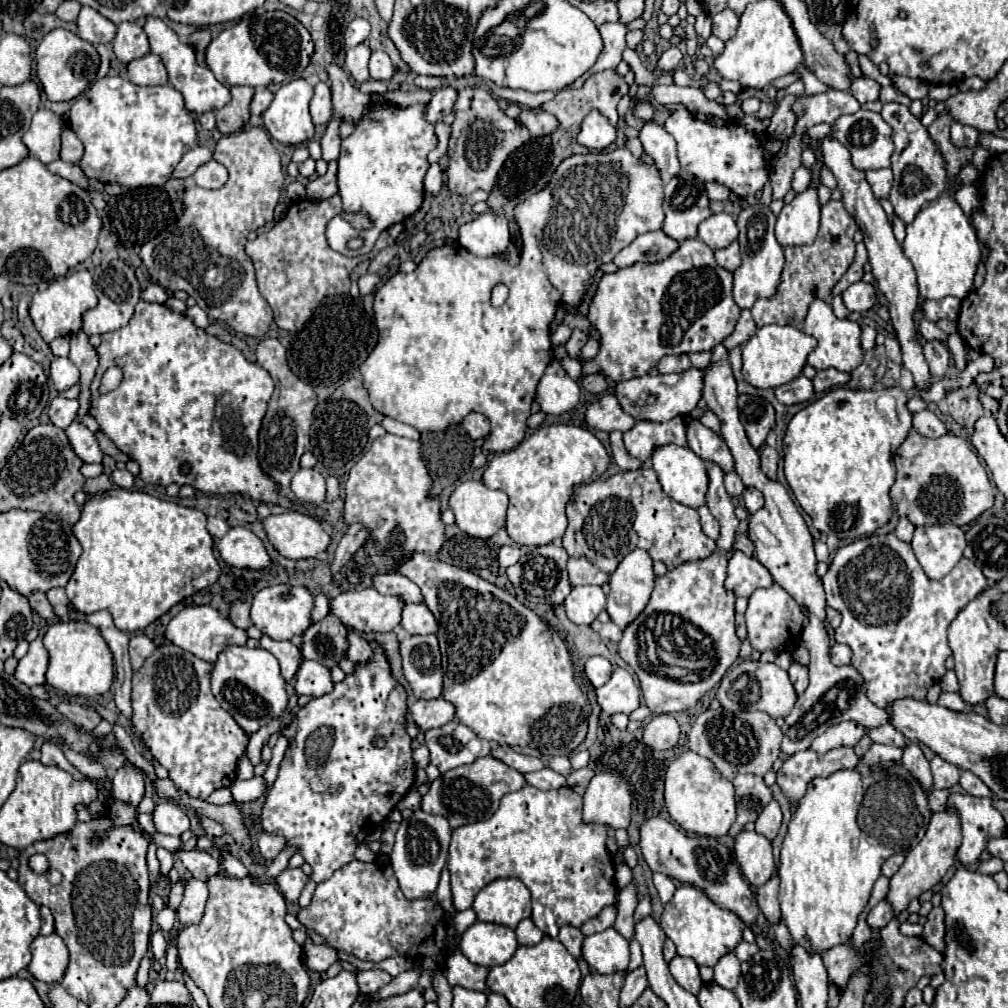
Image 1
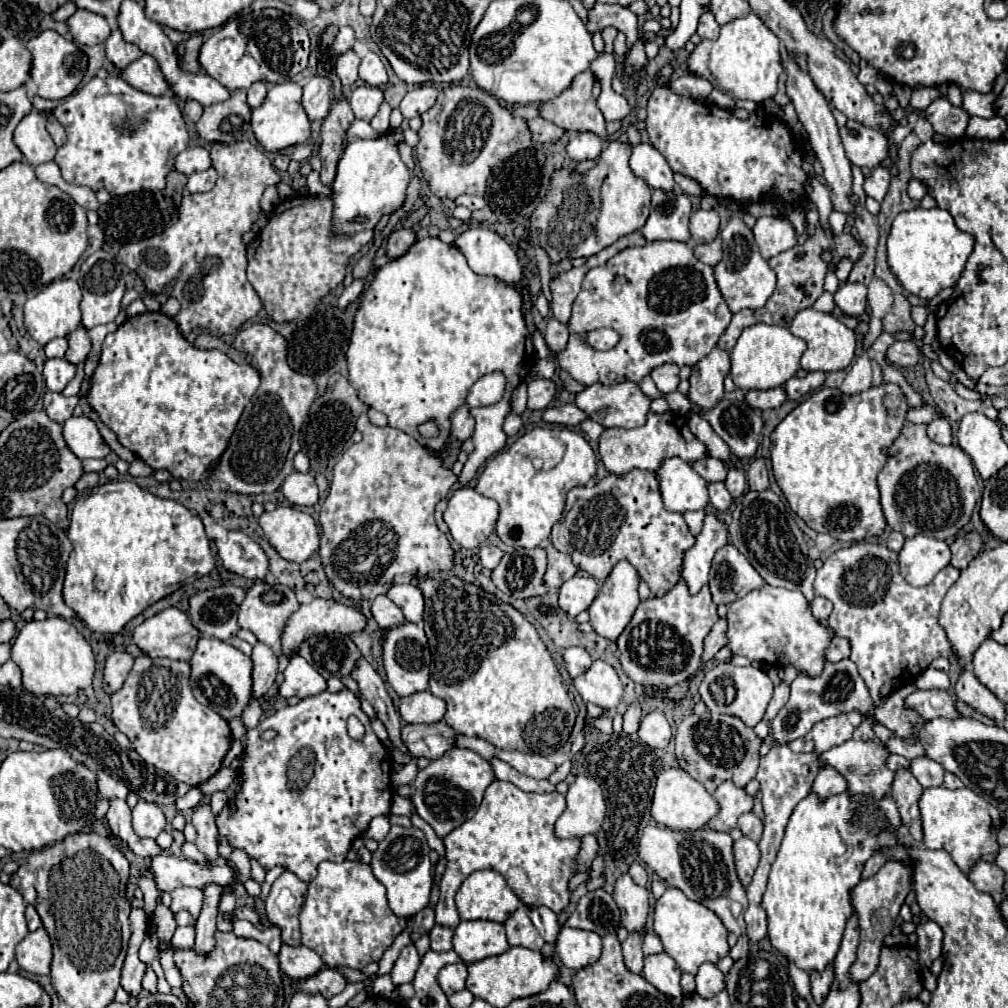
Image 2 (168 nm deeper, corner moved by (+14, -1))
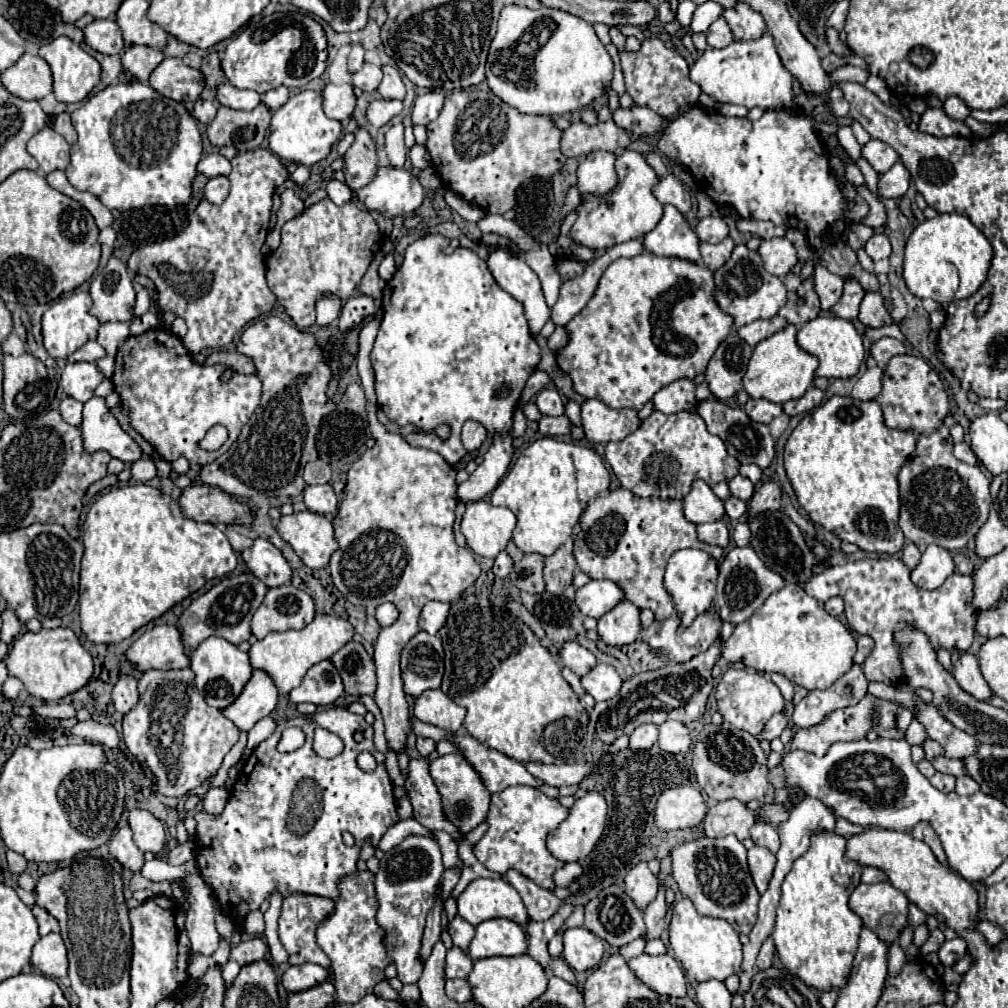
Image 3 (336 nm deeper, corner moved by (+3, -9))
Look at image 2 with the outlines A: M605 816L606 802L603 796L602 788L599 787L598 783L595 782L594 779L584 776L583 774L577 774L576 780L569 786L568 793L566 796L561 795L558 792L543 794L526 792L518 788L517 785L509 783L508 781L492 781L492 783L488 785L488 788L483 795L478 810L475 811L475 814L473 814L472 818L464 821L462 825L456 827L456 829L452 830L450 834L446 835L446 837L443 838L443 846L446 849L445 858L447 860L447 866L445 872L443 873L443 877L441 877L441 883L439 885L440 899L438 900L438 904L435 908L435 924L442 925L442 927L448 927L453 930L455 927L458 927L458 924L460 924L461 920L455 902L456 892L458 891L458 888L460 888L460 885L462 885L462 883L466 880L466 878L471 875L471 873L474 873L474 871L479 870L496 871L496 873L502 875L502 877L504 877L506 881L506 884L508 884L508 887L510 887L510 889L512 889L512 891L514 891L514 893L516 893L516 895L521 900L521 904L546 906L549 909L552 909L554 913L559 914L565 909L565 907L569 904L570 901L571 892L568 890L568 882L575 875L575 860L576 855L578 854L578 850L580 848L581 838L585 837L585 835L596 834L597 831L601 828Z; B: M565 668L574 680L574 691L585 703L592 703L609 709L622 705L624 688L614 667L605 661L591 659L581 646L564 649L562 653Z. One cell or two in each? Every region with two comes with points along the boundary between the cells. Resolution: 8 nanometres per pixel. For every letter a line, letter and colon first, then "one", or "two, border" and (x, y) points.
A: two, border (565, 796), (565, 808), (555, 820), (553, 832), (559, 838), (580, 839)
B: two, border (593, 661), (584, 671), (573, 678)

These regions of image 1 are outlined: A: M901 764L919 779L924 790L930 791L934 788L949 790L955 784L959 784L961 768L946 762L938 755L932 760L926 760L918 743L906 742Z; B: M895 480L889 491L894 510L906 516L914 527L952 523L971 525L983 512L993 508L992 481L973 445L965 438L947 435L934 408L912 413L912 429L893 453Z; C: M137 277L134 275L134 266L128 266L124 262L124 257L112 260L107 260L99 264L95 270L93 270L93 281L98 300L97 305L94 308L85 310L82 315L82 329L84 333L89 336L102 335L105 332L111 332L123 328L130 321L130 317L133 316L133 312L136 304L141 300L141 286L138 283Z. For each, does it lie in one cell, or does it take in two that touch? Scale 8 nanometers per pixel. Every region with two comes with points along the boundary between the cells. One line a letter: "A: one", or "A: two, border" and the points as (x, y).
A: two, border (929, 760), (931, 774), (933, 788)
B: two, border (911, 430), (913, 429), (921, 436), (931, 438), (946, 435)
C: one

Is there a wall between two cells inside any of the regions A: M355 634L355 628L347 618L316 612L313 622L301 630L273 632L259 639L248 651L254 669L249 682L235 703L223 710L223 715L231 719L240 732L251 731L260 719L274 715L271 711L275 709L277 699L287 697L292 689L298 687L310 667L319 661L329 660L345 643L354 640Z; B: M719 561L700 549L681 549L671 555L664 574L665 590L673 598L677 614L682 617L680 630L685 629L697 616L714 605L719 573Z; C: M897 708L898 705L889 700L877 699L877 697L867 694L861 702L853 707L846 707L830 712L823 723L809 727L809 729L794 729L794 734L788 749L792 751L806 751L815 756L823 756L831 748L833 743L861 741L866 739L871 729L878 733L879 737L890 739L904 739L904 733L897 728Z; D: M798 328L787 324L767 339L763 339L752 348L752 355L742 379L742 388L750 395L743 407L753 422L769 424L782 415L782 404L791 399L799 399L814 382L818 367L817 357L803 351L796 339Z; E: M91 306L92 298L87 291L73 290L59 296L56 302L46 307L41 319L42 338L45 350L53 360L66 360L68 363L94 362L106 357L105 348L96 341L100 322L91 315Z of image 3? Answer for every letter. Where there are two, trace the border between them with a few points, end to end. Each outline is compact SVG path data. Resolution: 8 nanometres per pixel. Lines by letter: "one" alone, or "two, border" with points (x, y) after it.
A: two, border (254, 670), (256, 668), (261, 669), (274, 682), (276, 689), (282, 697)
B: one
C: one
D: two, border (750, 398), (766, 398), (781, 404)
E: two, border (95, 340), (88, 340), (75, 349), (66, 359)

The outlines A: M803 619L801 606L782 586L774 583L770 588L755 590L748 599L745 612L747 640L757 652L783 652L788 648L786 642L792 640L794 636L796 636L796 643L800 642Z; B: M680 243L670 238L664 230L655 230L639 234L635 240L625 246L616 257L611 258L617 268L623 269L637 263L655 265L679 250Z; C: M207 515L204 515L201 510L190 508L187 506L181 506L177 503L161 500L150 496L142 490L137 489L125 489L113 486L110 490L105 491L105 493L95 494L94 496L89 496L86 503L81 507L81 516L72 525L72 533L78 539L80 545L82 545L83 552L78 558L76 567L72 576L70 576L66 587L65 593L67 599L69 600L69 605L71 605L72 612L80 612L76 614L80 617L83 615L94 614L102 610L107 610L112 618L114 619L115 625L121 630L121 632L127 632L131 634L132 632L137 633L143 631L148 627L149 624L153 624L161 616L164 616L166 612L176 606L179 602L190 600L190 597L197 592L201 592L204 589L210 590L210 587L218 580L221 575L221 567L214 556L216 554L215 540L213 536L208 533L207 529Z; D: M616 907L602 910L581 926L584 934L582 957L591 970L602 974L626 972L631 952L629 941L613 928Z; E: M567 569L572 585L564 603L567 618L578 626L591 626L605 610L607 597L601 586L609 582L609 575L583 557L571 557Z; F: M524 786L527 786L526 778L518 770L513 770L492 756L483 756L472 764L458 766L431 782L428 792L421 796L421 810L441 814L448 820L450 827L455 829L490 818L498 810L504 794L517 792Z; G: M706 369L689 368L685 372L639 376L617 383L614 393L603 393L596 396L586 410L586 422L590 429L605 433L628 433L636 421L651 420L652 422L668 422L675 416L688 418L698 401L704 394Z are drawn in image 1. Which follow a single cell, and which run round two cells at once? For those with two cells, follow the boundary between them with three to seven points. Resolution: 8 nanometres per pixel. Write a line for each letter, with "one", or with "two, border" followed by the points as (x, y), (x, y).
A: one
B: one
C: one
D: two, border (612, 927), (607, 927), (602, 931), (585, 936)
E: two, border (600, 586), (586, 584), (572, 587)
F: one
G: two, border (614, 392), (622, 408), (637, 420)

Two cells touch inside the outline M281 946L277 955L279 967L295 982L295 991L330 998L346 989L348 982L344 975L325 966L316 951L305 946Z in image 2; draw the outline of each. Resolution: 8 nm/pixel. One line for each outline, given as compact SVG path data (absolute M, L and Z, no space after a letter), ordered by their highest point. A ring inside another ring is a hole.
M285 944L281 946L280 953L277 955L280 970L294 982L316 975L322 967L325 967L320 955L309 947L291 947Z
M322 967L316 975L311 975L306 979L295 982L295 991L308 995L321 994L326 998L342 993L347 987L347 980L344 975L331 967Z

